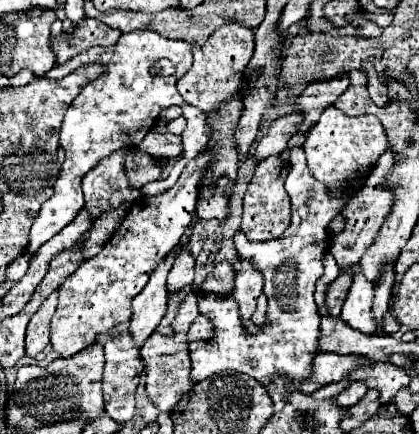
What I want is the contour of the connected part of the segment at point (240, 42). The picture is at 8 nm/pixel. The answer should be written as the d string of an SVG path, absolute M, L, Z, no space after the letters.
M228 23L226 27L216 29L208 37L204 47L192 47L194 63L190 71L178 79L176 83L178 93L186 103L202 111L216 111L222 101L228 101L238 91L238 83L252 57L252 51L254 51L252 29L238 23Z

